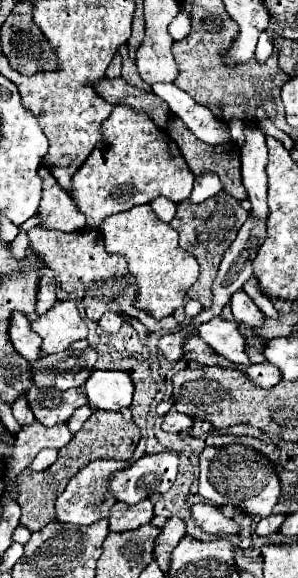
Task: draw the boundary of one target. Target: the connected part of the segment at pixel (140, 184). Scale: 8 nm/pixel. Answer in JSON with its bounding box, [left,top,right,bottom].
[71,105,195,229]

